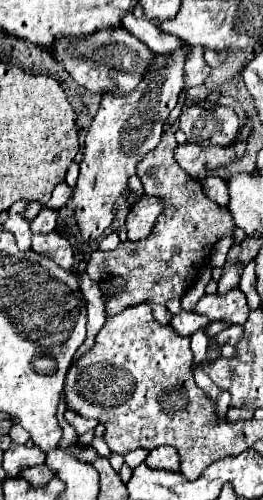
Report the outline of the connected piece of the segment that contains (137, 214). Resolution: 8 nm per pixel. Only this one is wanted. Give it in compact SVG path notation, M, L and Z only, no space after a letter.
M140 196L136 204L132 204L130 214L126 218L126 230L128 230L128 240L142 240L150 234L158 214L162 212L162 202L154 196Z

